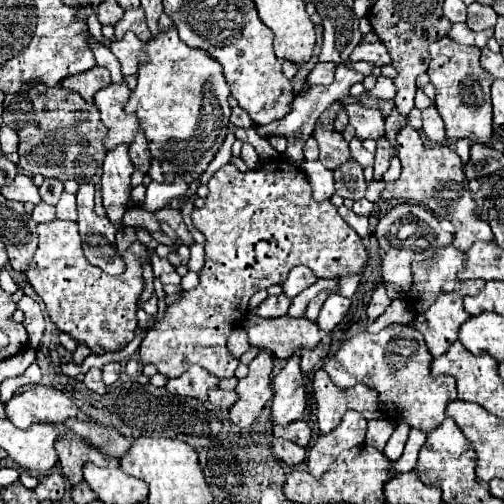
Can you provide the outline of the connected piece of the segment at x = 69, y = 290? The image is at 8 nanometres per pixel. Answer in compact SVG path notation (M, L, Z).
M52 220L46 224L38 224L38 250L34 254L34 260L30 264L30 270L26 270L26 278L36 290L36 294L46 304L46 312L50 320L58 326L60 332L66 332L72 340L78 344L86 344L96 354L106 352L118 352L122 350L134 336L136 336L136 302L138 296L144 290L144 278L142 278L142 262L128 250L122 254L122 260L126 262L126 272L120 276L108 276L100 268L90 266L84 258L82 240L78 234L78 224L70 224L66 220Z

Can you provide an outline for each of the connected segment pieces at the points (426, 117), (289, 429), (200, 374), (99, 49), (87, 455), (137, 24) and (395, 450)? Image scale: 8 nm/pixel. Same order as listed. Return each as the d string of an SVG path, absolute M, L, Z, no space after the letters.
M434 106L422 110L422 120L424 120L422 130L424 130L426 138L434 144L442 144L446 140L446 136L444 136L444 122L442 122L438 110Z
M298 420L294 424L288 424L286 428L274 428L274 436L284 438L284 440L290 440L290 442L306 448L310 444L312 430L308 428L308 424L304 424L302 420Z
M192 366L182 376L168 380L166 390L176 396L188 396L198 400L208 400L208 390L218 388L218 378L212 376L202 366Z
M92 42L92 52L94 52L94 56L96 56L96 62L98 62L100 66L104 66L104 68L110 70L112 82L122 82L122 80L124 80L124 76L122 76L122 72L120 72L120 64L118 64L116 56L110 52L108 46L104 46L102 42Z
M68 432L66 436L58 438L56 452L60 456L62 472L70 480L72 486L78 486L82 482L82 466L86 462L92 462L98 466L108 464L108 460L104 456L100 456L102 452L98 452L96 448L90 448L84 440L78 440L78 436L74 436L74 432Z
M142 8L138 10L130 10L130 12L124 12L124 18L116 24L114 28L116 32L116 38L120 40L126 32L134 32L140 40L150 40L152 34L146 26L146 16L142 16Z
M400 422L400 424L396 426L394 434L390 436L390 440L388 440L386 448L384 448L384 456L388 456L388 460L396 462L396 460L402 456L404 444L406 444L406 440L408 440L408 432L410 432L410 426L408 426L406 422Z

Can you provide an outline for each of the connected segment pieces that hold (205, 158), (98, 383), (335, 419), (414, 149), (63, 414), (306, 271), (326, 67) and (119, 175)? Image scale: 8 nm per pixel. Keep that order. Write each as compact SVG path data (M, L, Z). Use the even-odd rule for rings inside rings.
M172 26L168 32L160 32L158 40L146 42L148 62L138 68L138 86L132 92L126 112L134 112L140 124L140 130L144 132L150 152L154 160L160 162L166 182L172 182L176 176L180 176L186 184L198 180L202 172L206 172L208 164L214 160L218 148L222 146L226 134L228 134L228 122L230 122L230 106L228 106L228 94L230 88L222 76L222 68L216 60L210 60L204 52L198 52L196 48L186 46Z
M92 368L92 376L84 376L84 384L86 384L86 388L90 388L96 394L106 392L106 386L102 382L102 372L98 368Z
M320 368L314 374L314 396L316 396L316 416L320 432L332 432L346 410L360 412L366 420L386 418L386 406L378 400L378 392L358 384L350 390L342 390L332 384L328 374Z
M402 126L396 136L396 156L402 162L402 174L396 182L388 182L382 198L402 198L408 202L416 202L430 210L432 214L450 220L456 226L454 246L460 250L468 250L474 242L490 242L494 240L488 222L476 218L474 200L468 190L468 180L462 170L460 156L448 146L424 146L420 134L412 126Z
M30 386L4 404L8 420L16 428L30 428L34 422L64 422L78 414L76 404L52 386Z
M296 266L290 270L290 276L288 276L286 284L282 284L282 288L288 298L296 298L302 290L312 286L316 280L318 280L318 276L308 266Z
M318 62L310 74L306 76L306 84L312 86L312 84L318 84L318 82L333 82L334 70L337 64L326 64L326 62Z
M118 146L116 150L106 154L104 160L104 174L102 174L102 198L104 208L108 212L110 222L122 230L124 228L124 212L128 210L130 200L130 176L134 172L134 166L128 158L128 146Z

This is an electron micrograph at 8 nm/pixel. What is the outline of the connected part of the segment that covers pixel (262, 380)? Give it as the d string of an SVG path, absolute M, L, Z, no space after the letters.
M260 350L260 354L250 362L250 372L236 386L240 394L238 402L230 408L230 420L236 426L250 426L262 412L264 404L272 398L272 354Z

